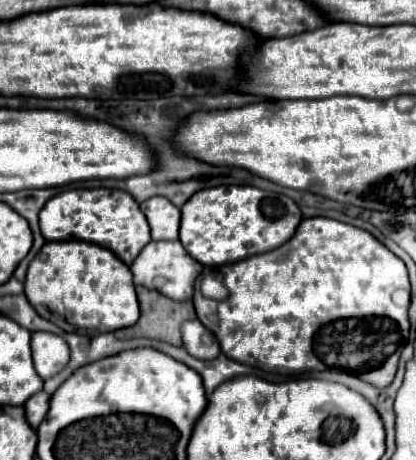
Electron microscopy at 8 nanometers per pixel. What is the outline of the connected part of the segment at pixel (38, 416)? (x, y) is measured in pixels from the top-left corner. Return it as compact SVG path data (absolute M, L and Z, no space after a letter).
M43 390L37 392L23 404L23 408L25 408L25 416L27 416L29 424L33 424L33 428L37 428L41 424L41 420L45 418L45 412L49 410L49 394Z

